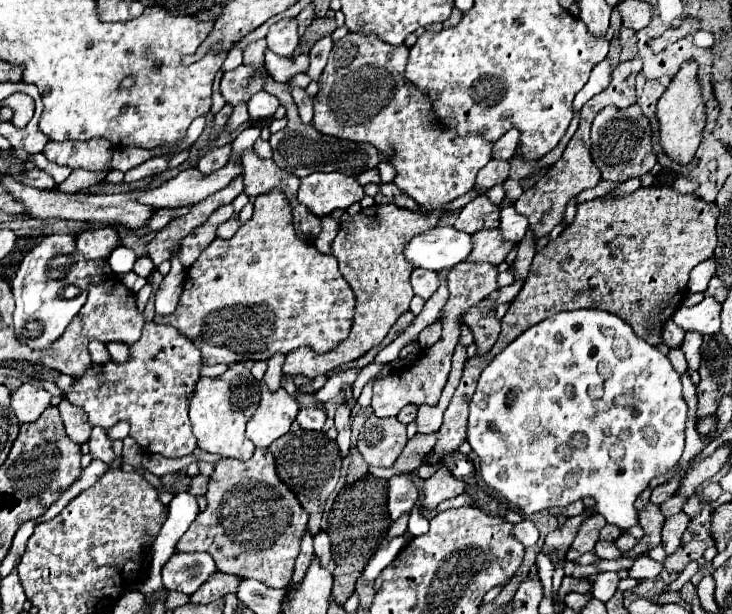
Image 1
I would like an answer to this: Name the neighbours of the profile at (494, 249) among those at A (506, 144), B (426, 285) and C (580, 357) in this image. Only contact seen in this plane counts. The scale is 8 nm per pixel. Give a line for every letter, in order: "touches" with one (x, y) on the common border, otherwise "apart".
A: apart
B: apart
C: apart

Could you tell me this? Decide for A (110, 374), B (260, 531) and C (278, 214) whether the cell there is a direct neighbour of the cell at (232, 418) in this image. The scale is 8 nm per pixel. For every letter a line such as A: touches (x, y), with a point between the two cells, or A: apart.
A: touches (189, 416)
B: touches (241, 459)
C: touches (235, 362)

